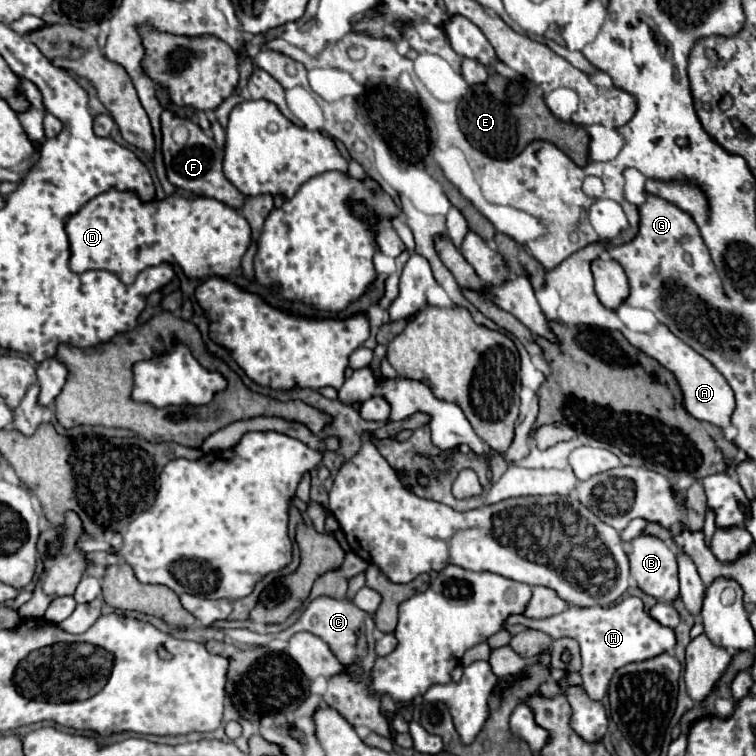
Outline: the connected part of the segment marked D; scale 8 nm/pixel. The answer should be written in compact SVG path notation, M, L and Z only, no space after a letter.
M109 190L105 194L89 200L77 214L67 220L67 234L71 242L71 270L107 270L113 272L121 282L135 282L137 274L149 266L157 266L161 262L179 264L187 278L205 278L205 276L229 276L239 268L243 254L251 244L251 228L249 222L233 208L217 202L213 198L197 198L187 200L183 194L175 192L165 200L141 202L133 192Z

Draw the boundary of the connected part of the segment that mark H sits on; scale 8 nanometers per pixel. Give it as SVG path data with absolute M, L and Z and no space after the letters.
M633 596L625 598L623 602L609 606L609 608L571 606L567 610L563 610L561 614L557 614L553 618L545 618L545 620L511 616L507 624L515 624L515 622L525 624L527 628L541 630L541 632L549 634L551 638L567 636L567 638L577 640L581 646L581 660L583 660L579 676L583 680L587 694L593 700L601 700L605 696L609 680L613 678L615 670L619 670L621 666L625 666L629 662L643 662L643 660L649 660L653 656L659 656L663 652L673 652L675 642L677 642L675 632L671 628L663 628L659 622L655 622L643 610L643 602L639 598L633 598Z

